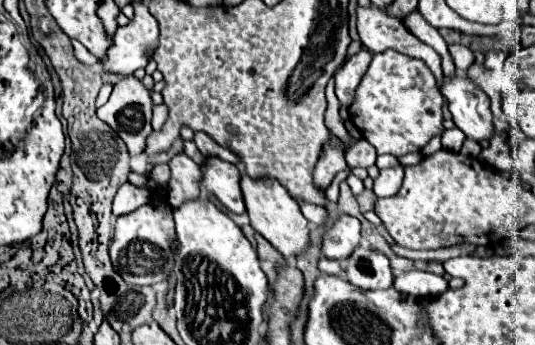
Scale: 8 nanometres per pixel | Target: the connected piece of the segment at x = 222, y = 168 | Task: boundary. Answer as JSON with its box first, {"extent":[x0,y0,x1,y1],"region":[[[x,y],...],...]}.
{"extent":[202,158,244,214],"region":[[[208,158],[208,162],[202,166],[204,180],[202,188],[210,194],[214,194],[230,212],[234,214],[244,214],[244,200],[242,200],[242,190],[240,190],[240,170],[224,162],[220,158]]]}

